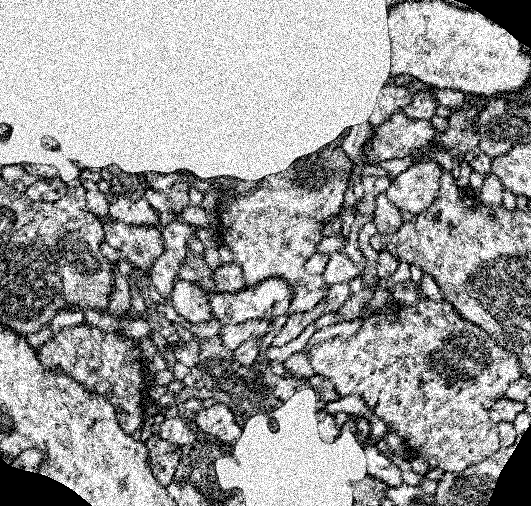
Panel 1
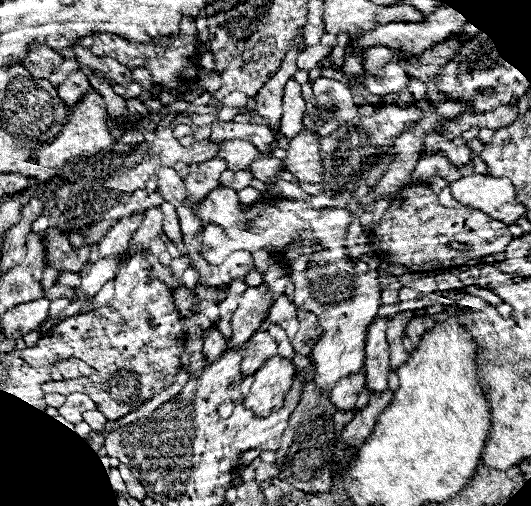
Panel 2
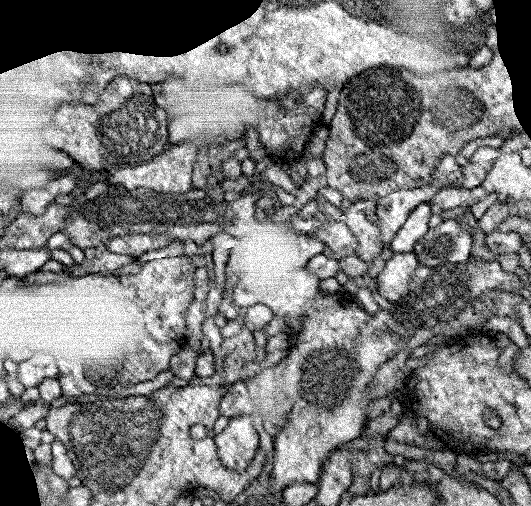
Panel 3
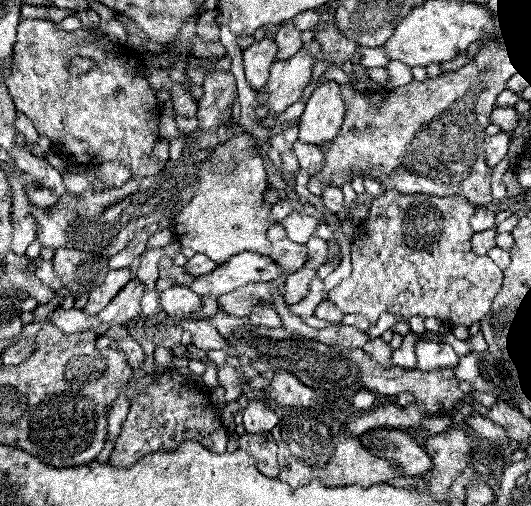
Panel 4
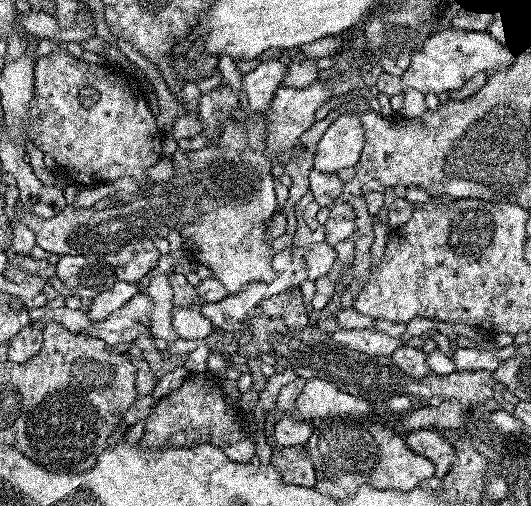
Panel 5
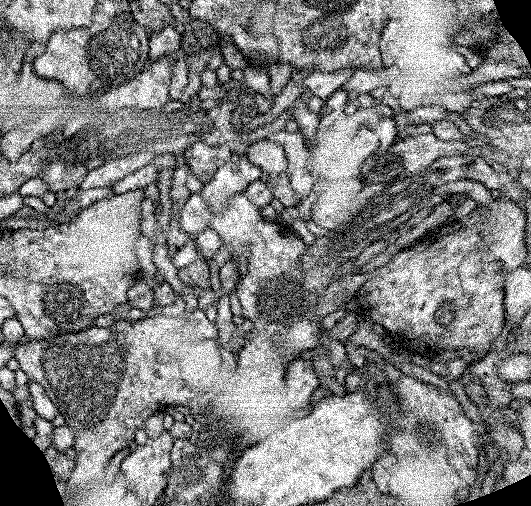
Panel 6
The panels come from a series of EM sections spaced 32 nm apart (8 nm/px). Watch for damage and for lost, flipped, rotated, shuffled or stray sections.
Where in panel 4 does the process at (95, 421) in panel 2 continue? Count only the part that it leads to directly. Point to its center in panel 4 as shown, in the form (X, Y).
(484, 219)

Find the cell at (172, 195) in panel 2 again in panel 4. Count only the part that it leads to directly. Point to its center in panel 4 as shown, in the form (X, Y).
(264, 317)

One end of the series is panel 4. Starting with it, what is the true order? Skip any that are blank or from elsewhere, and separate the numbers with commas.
4, 1, 5, 6, 3, 2

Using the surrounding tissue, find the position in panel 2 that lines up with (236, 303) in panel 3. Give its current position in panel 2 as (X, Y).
(212, 267)

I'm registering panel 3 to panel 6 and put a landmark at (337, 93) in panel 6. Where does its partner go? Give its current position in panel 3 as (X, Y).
(420, 207)

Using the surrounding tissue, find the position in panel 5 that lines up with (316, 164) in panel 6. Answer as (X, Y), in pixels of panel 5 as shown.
(141, 304)

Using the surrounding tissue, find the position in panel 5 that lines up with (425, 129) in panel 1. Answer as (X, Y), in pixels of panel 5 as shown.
(321, 86)

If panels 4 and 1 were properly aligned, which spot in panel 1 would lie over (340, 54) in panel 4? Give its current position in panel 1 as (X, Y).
(460, 144)

